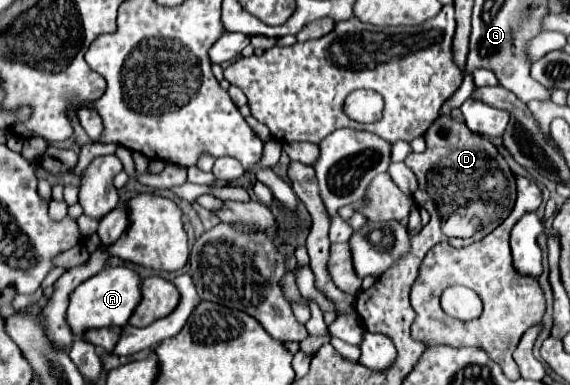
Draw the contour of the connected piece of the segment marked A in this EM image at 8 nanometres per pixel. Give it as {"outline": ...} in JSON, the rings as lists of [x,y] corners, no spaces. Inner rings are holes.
{"outline":[[[103,268],[99,274],[91,276],[87,282],[81,282],[69,296],[67,324],[75,338],[83,340],[87,330],[105,328],[105,326],[125,326],[133,308],[141,300],[139,276],[129,268]]]}

